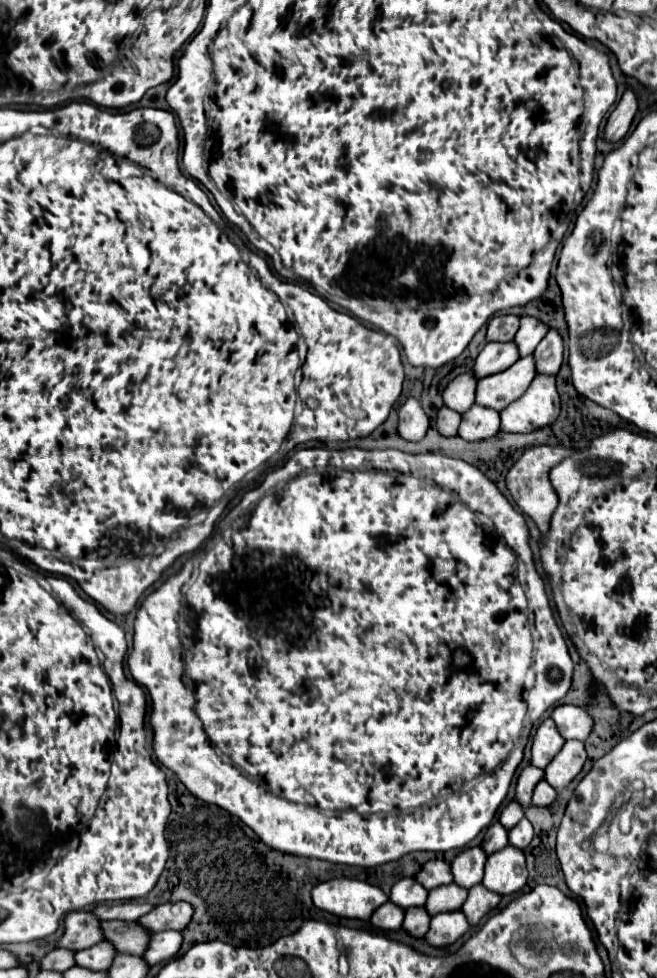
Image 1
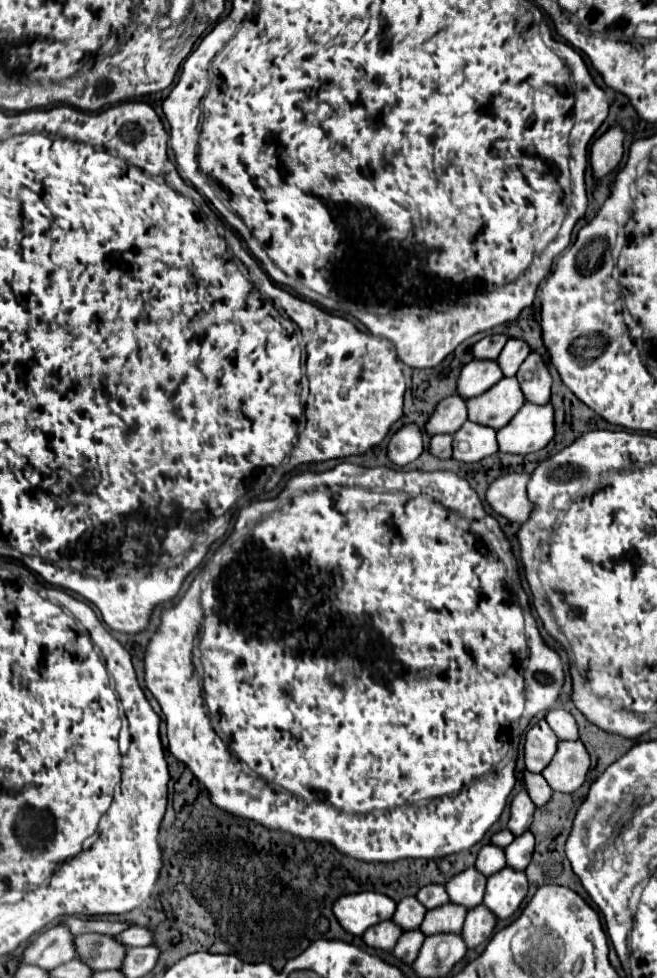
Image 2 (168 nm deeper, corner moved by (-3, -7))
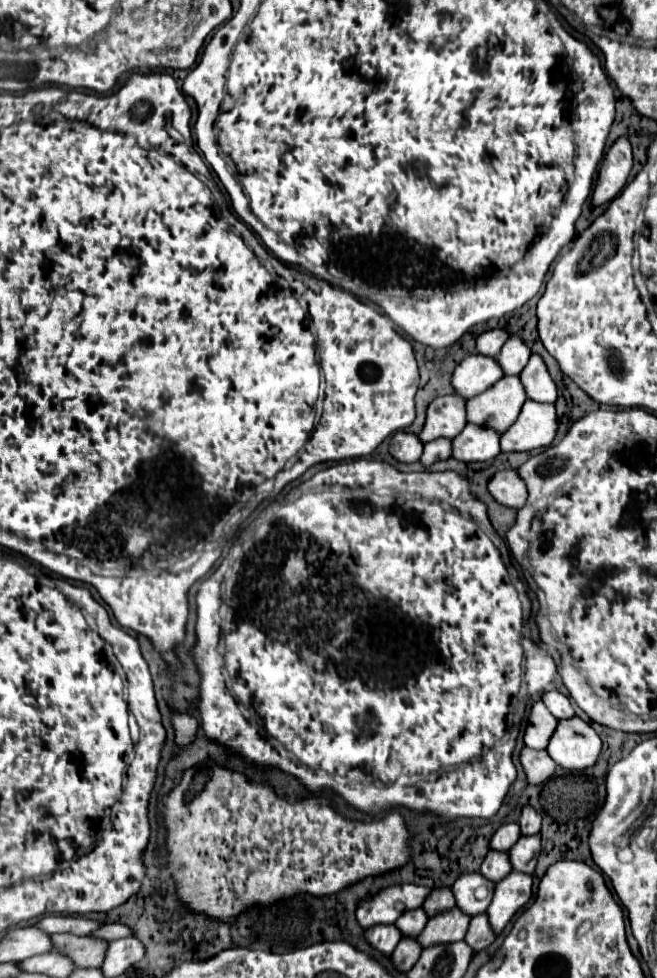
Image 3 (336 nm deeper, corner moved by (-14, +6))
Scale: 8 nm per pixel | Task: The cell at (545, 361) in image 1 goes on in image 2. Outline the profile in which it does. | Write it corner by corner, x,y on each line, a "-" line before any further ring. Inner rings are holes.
531,352
517,372
521,392
531,404
547,404
551,396
551,376
545,366
545,360

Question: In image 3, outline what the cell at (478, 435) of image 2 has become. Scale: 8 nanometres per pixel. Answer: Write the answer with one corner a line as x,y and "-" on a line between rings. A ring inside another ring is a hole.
468,423
464,431
452,439
452,457
460,461
488,461
500,453
500,435
488,427

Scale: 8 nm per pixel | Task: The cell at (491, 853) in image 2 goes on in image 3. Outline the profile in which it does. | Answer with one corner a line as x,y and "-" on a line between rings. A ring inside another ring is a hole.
490,849
488,855
486,855
486,859
484,859
484,863
482,863
482,867
480,867
480,871
488,879
492,879
494,883
500,881
500,879
504,879
512,871
508,853
506,851
494,851
494,849

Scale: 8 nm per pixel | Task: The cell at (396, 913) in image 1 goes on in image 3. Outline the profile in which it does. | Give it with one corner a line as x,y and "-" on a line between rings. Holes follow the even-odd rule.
378,925
366,931
366,939
374,949
382,951
384,955
390,955
396,949
402,935
398,935
398,929
394,925

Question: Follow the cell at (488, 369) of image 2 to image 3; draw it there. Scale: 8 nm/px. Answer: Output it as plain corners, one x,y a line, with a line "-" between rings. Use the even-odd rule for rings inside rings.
470,355
466,357
452,373
452,385
456,393
464,399
480,395
488,387
492,387
498,379
502,379
502,367
498,367
496,357
488,355

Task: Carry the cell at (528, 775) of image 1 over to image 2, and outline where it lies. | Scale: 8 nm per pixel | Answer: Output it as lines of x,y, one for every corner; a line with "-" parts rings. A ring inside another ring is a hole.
521,790
513,802
511,802
511,820
509,820
509,830
515,836
521,836
523,832
529,830
531,822
533,822
533,812
535,812
535,804
531,802
531,798
527,796
525,790

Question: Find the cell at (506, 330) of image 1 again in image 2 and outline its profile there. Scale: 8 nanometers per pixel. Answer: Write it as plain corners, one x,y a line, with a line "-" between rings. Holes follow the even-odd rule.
495,334
495,336
485,336
473,346
473,356
475,360
497,360
499,352
503,350
503,344
507,342
507,336

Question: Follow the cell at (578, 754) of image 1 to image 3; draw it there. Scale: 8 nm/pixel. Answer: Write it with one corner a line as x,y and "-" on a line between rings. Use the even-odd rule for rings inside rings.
580,717
562,719
550,739
548,755
564,771
586,771
594,767
602,749
598,733

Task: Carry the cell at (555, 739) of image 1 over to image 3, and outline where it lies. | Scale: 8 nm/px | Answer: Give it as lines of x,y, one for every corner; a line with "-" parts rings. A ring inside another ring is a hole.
536,701
530,717
528,717
528,727
524,733
524,741
532,749
546,749
550,743
550,735
554,735
558,727
558,719
550,715
546,705
542,701

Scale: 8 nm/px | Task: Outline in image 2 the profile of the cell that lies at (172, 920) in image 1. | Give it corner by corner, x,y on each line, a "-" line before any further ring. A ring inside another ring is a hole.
129,926
121,934
115,936
115,940
123,946
149,946
153,942
151,930
149,928
139,928
139,926

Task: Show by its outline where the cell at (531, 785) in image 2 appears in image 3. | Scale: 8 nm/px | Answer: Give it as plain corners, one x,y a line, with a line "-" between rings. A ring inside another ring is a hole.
524,747
520,753
520,761
524,765
526,777
530,785
544,785
556,775
556,763
550,759
546,751
536,751
530,747

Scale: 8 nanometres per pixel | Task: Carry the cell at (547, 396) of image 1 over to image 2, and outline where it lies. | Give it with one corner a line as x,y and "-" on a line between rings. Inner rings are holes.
523,404
507,428
497,432
499,452
507,454
529,454
543,450
555,436
553,406

